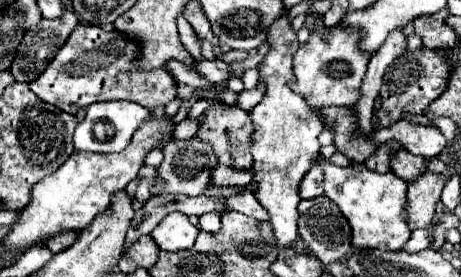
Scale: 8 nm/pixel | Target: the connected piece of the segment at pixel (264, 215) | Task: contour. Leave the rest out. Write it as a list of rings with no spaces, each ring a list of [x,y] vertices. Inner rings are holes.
[[[242,192],[242,194],[230,196],[228,198],[228,210],[242,212],[246,216],[252,216],[252,218],[260,220],[260,222],[268,220],[268,212],[264,210],[264,206],[260,206],[260,202],[254,198],[252,192]]]

